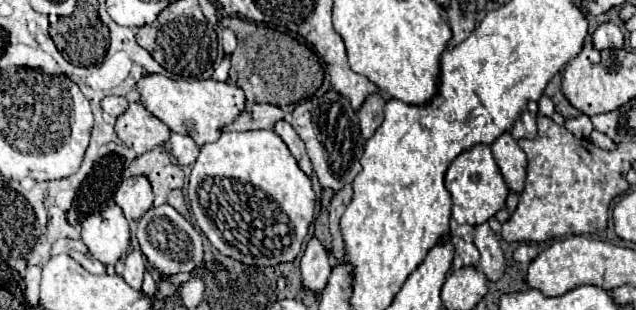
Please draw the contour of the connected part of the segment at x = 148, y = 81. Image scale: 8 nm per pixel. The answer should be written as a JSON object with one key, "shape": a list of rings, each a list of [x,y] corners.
{"shape":[[[144,73],[136,83],[136,91],[140,95],[140,103],[162,123],[166,123],[174,133],[190,135],[198,147],[212,143],[220,137],[220,129],[232,123],[238,113],[244,109],[244,91],[232,83],[218,83],[214,79],[199,80],[181,78],[179,80]]]}

